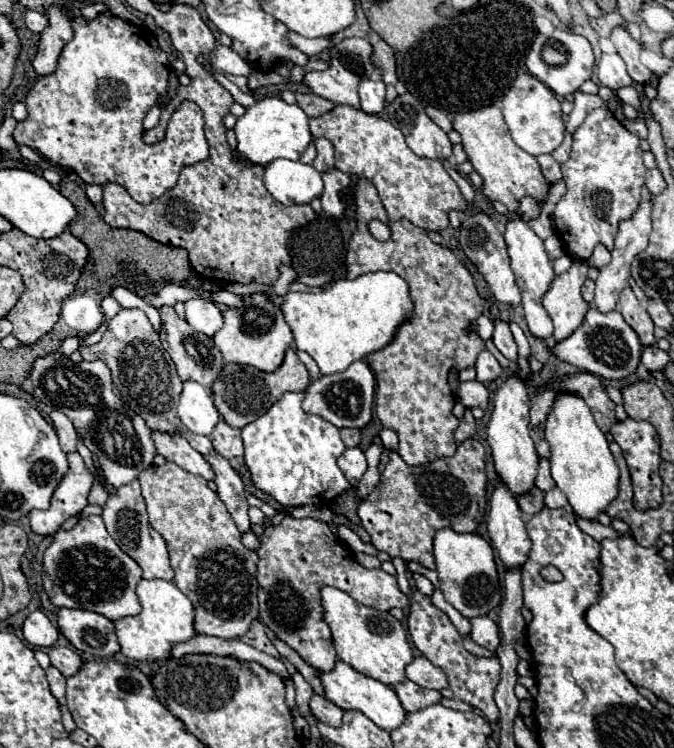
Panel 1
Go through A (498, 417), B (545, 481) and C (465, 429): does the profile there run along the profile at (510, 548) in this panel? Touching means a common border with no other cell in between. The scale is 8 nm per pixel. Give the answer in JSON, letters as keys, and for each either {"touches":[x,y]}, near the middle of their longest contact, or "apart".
{"A":{"touches":[508,487]},"B":"apart","C":"apart"}

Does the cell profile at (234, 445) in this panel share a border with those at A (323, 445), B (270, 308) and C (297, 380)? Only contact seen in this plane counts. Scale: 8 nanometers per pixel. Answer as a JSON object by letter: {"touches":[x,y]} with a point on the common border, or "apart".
{"A":{"touches":[243,443]},"B":"apart","C":{"touches":[230,425]}}

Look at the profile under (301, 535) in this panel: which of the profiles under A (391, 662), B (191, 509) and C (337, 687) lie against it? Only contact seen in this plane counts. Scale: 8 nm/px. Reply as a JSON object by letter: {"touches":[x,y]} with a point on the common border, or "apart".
{"A":{"touches":[350,597]},"B":{"touches":[257,583]},"C":{"touches":[330,669]}}

